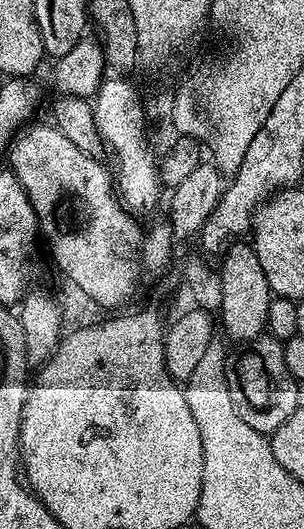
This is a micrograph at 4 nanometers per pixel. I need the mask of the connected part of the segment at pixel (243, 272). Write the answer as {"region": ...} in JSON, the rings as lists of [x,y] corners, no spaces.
{"region":[[[236,240],[223,251],[224,263],[218,270],[220,280],[220,304],[218,322],[224,325],[223,337],[229,343],[245,342],[251,344],[265,333],[268,325],[268,313],[273,295],[266,280],[266,272],[262,272],[262,264],[256,255],[255,246],[244,240]]]}

